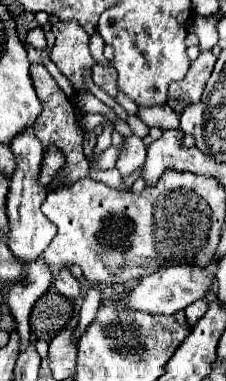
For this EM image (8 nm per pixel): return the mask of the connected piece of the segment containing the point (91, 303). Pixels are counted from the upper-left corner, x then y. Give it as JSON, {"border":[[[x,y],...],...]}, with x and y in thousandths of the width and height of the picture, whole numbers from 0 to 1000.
{"border":[[[398,753],[389,769],[372,774],[372,790],[363,790],[363,816],[354,816],[354,853],[336,864],[336,890],[381,869],[381,858],[416,843],[425,832],[425,816],[442,806],[442,790],[451,790],[451,764],[434,753]]]}

